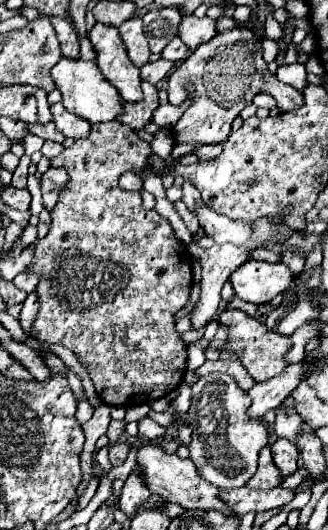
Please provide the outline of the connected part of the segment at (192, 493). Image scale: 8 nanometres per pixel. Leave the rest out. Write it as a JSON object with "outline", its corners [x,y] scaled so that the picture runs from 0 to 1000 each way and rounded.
{"outline":[[[448,836],[424,840],[418,847],[418,877],[424,877],[424,896],[442,911],[442,919],[473,930],[497,934],[521,949],[552,953],[558,960],[668,960],[680,968],[704,968],[704,960],[674,949],[668,942],[668,923],[649,919],[637,908],[613,904],[601,889],[588,885],[588,874],[576,866],[546,866],[546,858],[515,858],[491,847],[485,836]]]}

